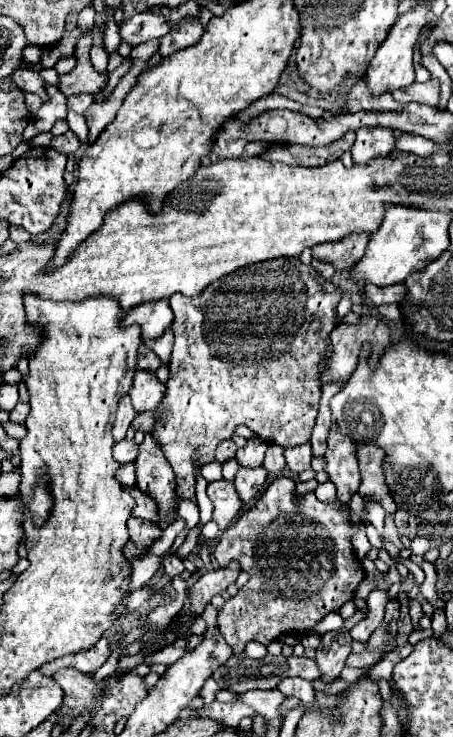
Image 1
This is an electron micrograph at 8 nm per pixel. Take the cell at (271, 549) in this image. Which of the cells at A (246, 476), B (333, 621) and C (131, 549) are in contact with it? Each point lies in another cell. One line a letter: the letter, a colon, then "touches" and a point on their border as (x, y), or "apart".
A: touches (264, 488)
B: touches (322, 619)
C: apart

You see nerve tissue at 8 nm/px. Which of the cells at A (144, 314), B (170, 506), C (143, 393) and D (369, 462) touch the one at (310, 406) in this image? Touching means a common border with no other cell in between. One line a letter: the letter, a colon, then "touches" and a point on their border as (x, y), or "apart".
A: touches (172, 312)
B: touches (168, 461)
C: touches (161, 397)
D: apart

